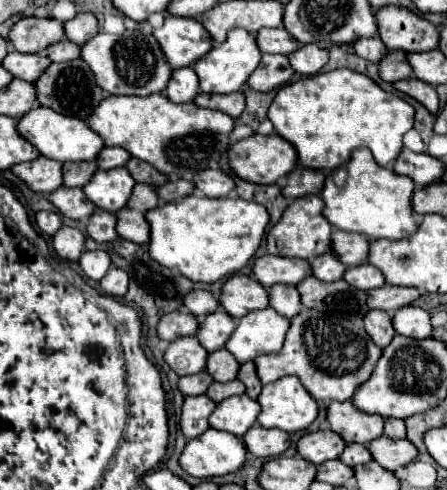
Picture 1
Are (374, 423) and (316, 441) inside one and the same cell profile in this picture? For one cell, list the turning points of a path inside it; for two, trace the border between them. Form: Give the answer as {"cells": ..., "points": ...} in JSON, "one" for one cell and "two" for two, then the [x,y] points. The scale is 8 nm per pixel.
{"cells":"two","points":[[327,427],[333,430],[333,432],[339,434],[339,436],[343,438],[343,440],[346,442],[346,445]]}

